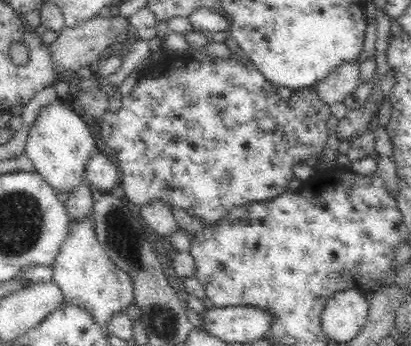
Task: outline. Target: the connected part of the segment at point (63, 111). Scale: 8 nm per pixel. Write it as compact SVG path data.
M58 100L50 105L42 106L35 122L30 126L27 144L25 145L25 152L30 156L35 171L55 192L64 191L70 193L70 191L78 188L84 178L86 165L90 157L97 151L92 140L90 127L72 108L70 100Z

